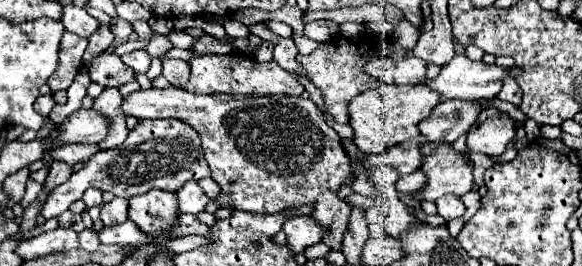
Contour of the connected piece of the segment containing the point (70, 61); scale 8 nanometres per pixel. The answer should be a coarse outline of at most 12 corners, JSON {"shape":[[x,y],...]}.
{"shape":[[64,32],[50,90],[66,90],[82,68],[86,38]]}

